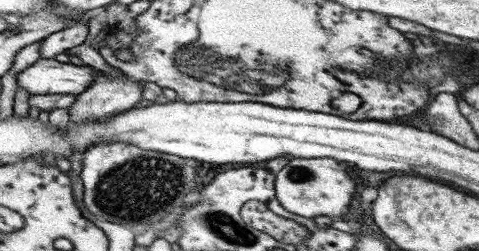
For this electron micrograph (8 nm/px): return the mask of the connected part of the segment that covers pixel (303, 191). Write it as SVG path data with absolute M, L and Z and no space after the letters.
M325 157L290 158L288 163L275 173L273 188L280 205L290 213L305 218L324 215L333 220L340 220L340 217L350 209L356 182L350 178L347 171L345 172L338 166L338 162L334 159Z

